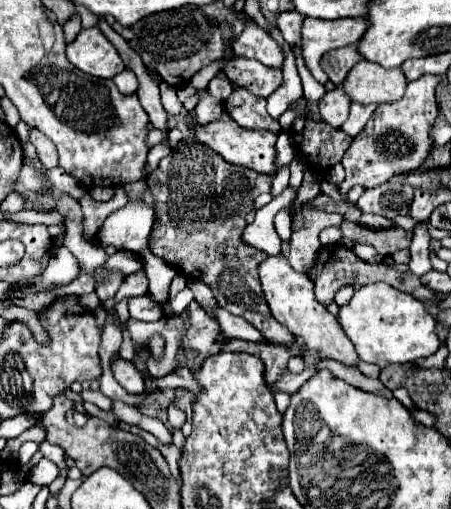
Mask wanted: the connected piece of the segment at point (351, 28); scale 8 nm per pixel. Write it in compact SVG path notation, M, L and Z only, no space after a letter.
M305 18L303 24L303 58L313 78L319 84L325 84L329 78L321 70L321 56L331 48L343 48L355 44L363 38L363 32L369 28L367 18L343 18L343 20L317 20Z

